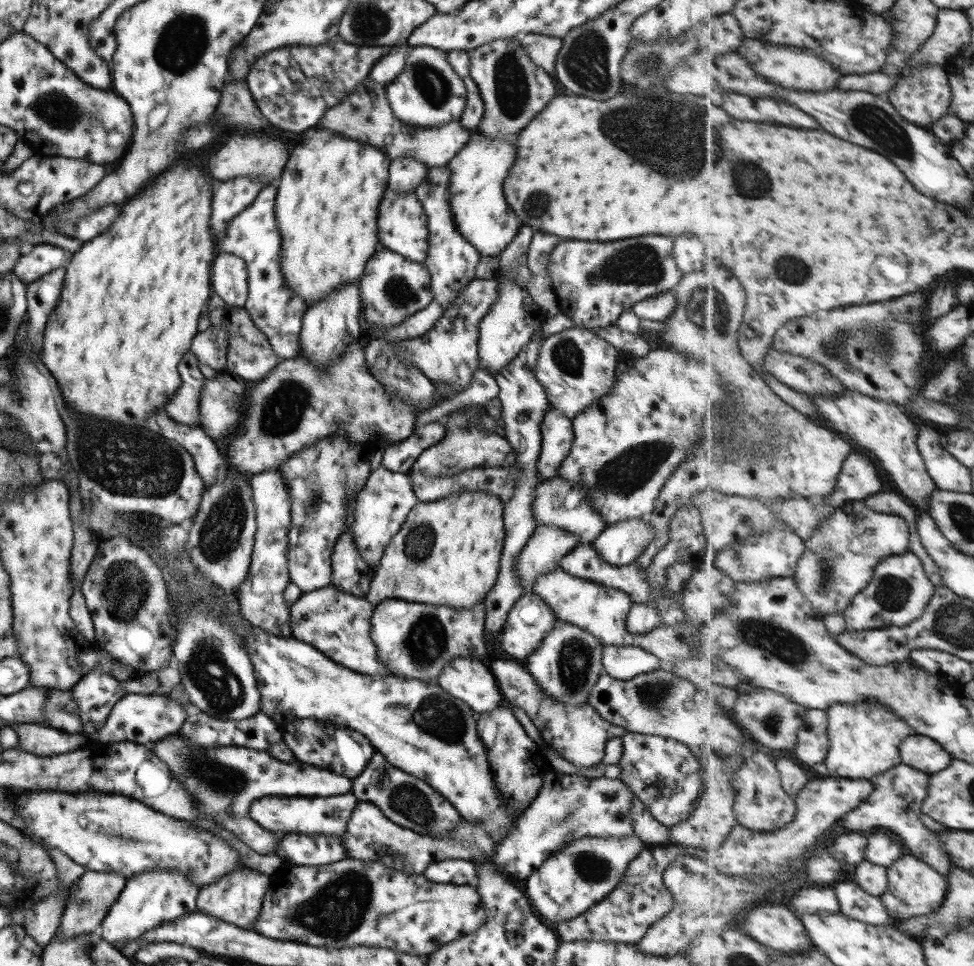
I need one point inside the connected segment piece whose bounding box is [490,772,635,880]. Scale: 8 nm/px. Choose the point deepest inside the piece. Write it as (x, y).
(568, 807)

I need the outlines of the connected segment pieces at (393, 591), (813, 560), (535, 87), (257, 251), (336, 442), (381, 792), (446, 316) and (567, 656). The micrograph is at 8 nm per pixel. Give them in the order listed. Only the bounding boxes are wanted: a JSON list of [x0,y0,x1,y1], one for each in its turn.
[[365,492,505,609],[794,502,912,617],[468,37,556,137],[215,184,308,359],[277,436,374,593],[352,751,461,838],[396,279,498,392],[524,620,603,705]]

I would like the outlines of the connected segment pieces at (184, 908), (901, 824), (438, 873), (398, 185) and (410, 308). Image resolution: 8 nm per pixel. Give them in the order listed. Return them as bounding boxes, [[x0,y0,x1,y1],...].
[[101,870,199,949],[844,763,954,877],[423,859,476,885],[388,157,428,194],[360,249,432,330]]

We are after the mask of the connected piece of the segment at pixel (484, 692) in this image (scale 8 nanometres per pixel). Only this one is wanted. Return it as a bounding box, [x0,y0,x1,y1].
[437,657,507,714]

